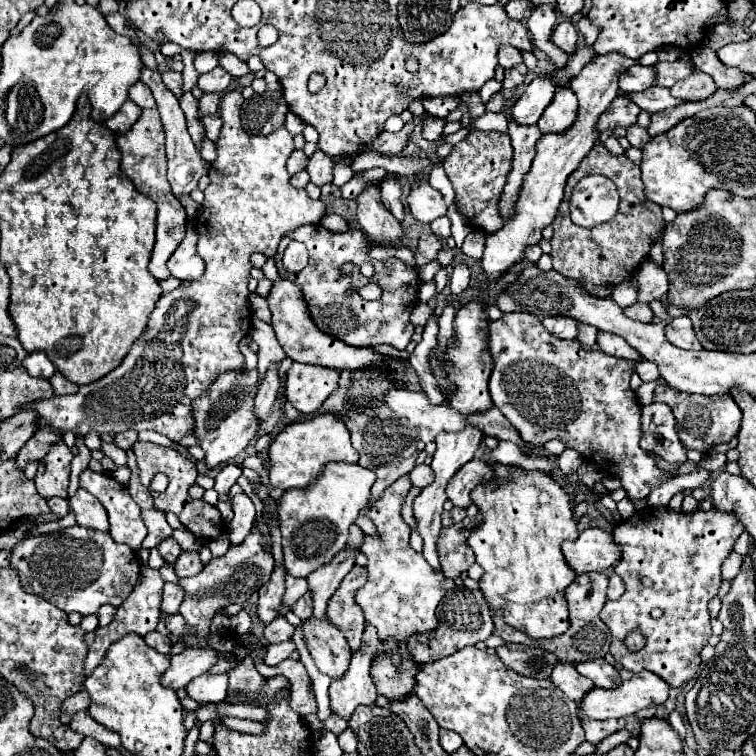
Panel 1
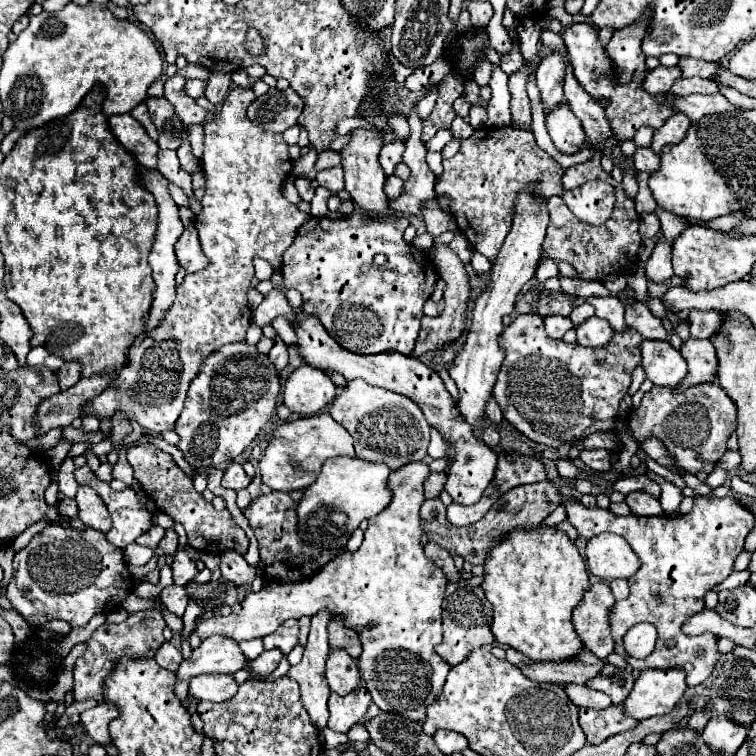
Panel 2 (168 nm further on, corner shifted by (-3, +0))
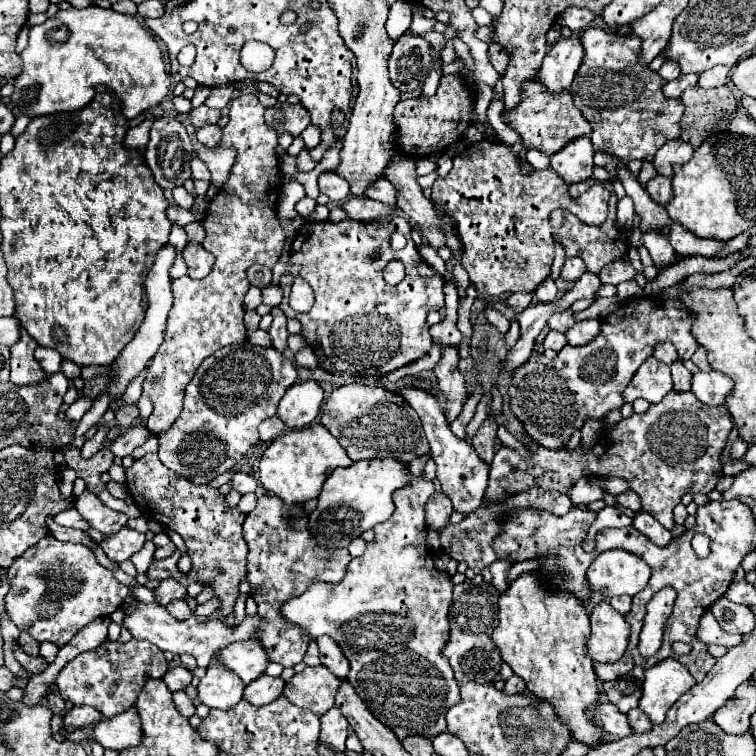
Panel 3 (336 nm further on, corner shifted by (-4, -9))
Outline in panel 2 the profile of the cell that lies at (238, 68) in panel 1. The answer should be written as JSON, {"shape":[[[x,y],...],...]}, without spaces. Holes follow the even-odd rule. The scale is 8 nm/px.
{"shape":[[[240,88],[230,90],[216,118],[204,124],[202,170],[206,174],[206,194],[202,198],[204,208],[196,216],[196,230],[200,234],[202,250],[210,258],[210,264],[196,274],[184,276],[184,282],[178,286],[178,296],[160,328],[152,330],[146,338],[140,338],[132,344],[128,352],[130,364],[120,368],[120,376],[114,380],[112,388],[104,390],[100,396],[86,404],[84,416],[96,414],[102,420],[106,416],[110,418],[114,412],[124,412],[144,430],[150,430],[150,434],[174,430],[174,424],[184,406],[188,384],[196,378],[204,358],[228,342],[244,342],[246,330],[252,320],[252,310],[248,308],[246,300],[250,280],[254,278],[252,258],[266,258],[274,268],[278,268],[282,264],[284,250],[292,244],[296,236],[296,230],[306,220],[310,220],[310,216],[302,214],[282,196],[282,182],[292,170],[288,144],[284,142],[282,134],[262,130],[248,120],[246,110],[254,98],[254,94],[240,94]]]}

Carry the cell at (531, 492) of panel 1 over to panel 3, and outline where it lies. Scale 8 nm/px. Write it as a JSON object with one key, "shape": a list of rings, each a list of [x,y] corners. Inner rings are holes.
{"shape":[[[535,571],[521,573],[515,581],[509,583],[509,587],[499,593],[499,625],[491,635],[491,641],[499,647],[501,659],[511,665],[515,675],[523,677],[527,681],[527,689],[549,701],[557,707],[557,715],[569,725],[573,739],[583,741],[587,745],[599,745],[603,731],[597,729],[589,717],[585,715],[585,709],[595,705],[599,687],[597,687],[597,675],[593,671],[593,661],[585,653],[585,637],[589,635],[589,613],[583,607],[583,603],[573,595],[565,591],[551,591],[543,585],[541,575]]]}

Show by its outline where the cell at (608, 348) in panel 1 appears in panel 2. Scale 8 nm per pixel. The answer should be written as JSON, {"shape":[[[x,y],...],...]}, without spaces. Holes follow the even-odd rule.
{"shape":[[[592,316],[584,320],[580,326],[576,326],[576,340],[582,346],[592,346],[592,348],[602,348],[610,342],[614,330],[608,324],[608,320],[602,320],[598,316]]]}

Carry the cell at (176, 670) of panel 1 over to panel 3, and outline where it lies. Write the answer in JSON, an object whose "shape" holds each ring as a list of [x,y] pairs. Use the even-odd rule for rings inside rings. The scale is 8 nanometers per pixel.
{"shape":[[[259,641],[231,643],[219,651],[217,659],[229,671],[237,673],[245,685],[249,685],[253,679],[261,677],[265,673],[265,665],[269,661]]]}

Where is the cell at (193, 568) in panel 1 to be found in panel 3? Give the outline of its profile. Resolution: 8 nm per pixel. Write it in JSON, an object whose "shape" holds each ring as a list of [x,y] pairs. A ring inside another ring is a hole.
{"shape":[[[173,577],[163,579],[161,585],[155,589],[155,597],[157,597],[157,601],[163,603],[163,605],[169,603],[169,601],[173,601],[173,599],[183,599],[185,593],[187,593],[187,587],[181,585],[181,583],[179,583],[177,579],[173,579]]]}

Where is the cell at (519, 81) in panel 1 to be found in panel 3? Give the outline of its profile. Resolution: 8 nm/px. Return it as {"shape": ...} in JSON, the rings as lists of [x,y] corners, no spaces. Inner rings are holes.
{"shape":[[[491,41],[489,43],[489,59],[491,59],[493,67],[503,75],[507,69],[507,63],[509,63],[509,51],[505,51],[499,43]]]}

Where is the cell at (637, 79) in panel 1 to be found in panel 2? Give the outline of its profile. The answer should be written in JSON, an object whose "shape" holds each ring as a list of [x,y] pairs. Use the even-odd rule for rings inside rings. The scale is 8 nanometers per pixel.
{"shape":[[[658,66],[654,70],[648,72],[646,80],[644,80],[644,90],[650,92],[650,94],[664,94],[664,92],[670,92],[672,84],[682,76],[680,68],[664,68],[664,66]]]}

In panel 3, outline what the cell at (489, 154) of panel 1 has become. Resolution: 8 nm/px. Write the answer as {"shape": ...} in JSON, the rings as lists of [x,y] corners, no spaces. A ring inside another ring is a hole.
{"shape":[[[483,139],[469,145],[461,155],[453,159],[453,169],[447,177],[439,177],[433,183],[431,201],[447,211],[455,221],[459,239],[463,243],[461,265],[469,273],[471,283],[477,287],[477,297],[499,297],[501,293],[531,293],[541,281],[549,277],[555,243],[551,237],[549,213],[563,207],[577,215],[587,225],[603,225],[609,215],[609,191],[603,185],[593,185],[578,198],[569,197],[567,183],[549,167],[545,171],[533,169],[529,173],[521,171],[521,157],[513,151],[513,145],[505,145],[497,139]]]}

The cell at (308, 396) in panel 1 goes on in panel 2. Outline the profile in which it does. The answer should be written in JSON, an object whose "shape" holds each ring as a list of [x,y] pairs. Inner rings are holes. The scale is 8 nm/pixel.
{"shape":[[[304,364],[296,368],[284,382],[282,400],[290,412],[312,416],[330,404],[336,396],[336,386],[318,368]]]}

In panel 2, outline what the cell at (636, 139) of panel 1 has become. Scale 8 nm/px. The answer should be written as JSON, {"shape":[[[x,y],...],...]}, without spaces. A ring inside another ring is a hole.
{"shape":[[[638,148],[634,154],[634,166],[640,172],[656,172],[656,168],[660,168],[660,156],[656,156],[652,152],[652,148]]]}

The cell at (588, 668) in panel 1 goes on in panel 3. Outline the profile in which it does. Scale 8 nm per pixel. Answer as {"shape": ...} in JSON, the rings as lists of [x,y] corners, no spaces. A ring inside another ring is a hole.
{"shape":[[[623,675],[615,681],[603,683],[603,691],[609,703],[613,703],[621,713],[627,713],[629,709],[637,707],[637,701],[641,697],[641,681],[633,675]]]}

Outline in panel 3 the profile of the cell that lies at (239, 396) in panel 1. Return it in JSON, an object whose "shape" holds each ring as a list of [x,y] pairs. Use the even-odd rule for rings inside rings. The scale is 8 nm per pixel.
{"shape":[[[239,343],[215,351],[199,365],[195,377],[187,385],[181,415],[177,417],[173,427],[161,433],[159,437],[161,463],[195,485],[207,485],[217,475],[231,471],[245,457],[245,453],[259,441],[259,431],[257,431],[259,423],[275,415],[281,397],[295,383],[295,379],[297,379],[297,369],[293,367],[293,363],[285,359],[281,353],[273,351],[271,347],[263,349],[251,343]]]}

